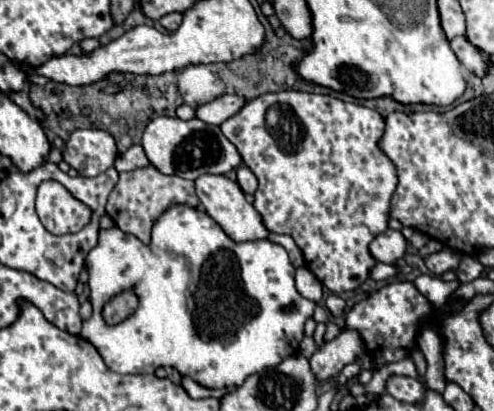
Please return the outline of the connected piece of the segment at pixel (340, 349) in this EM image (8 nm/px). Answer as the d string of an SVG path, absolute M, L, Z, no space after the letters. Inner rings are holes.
M342 330L332 342L324 342L310 358L310 368L316 380L328 380L338 376L338 372L364 354L364 344L358 332Z

